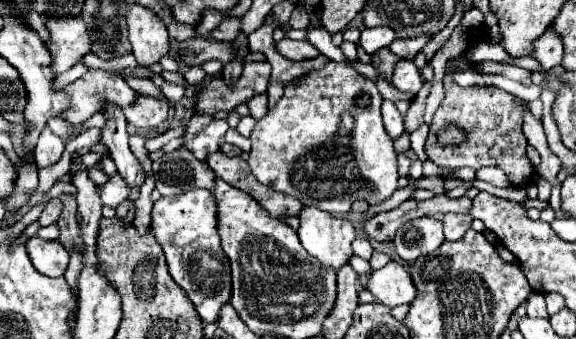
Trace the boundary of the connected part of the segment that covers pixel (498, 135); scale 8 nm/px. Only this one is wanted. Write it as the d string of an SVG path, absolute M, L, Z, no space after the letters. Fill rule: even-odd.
M465 54L451 60L451 68L445 72L445 100L437 108L433 122L429 124L429 136L425 142L425 152L431 162L443 168L461 168L469 166L473 170L483 166L499 166L513 186L527 186L537 180L537 172L527 158L527 138L523 134L523 108L525 102L517 96L497 88L497 86L459 86L453 76L457 72L473 70L477 72L479 62L469 62ZM449 122L463 126L467 130L467 142L461 146L441 146L437 142L437 130Z

